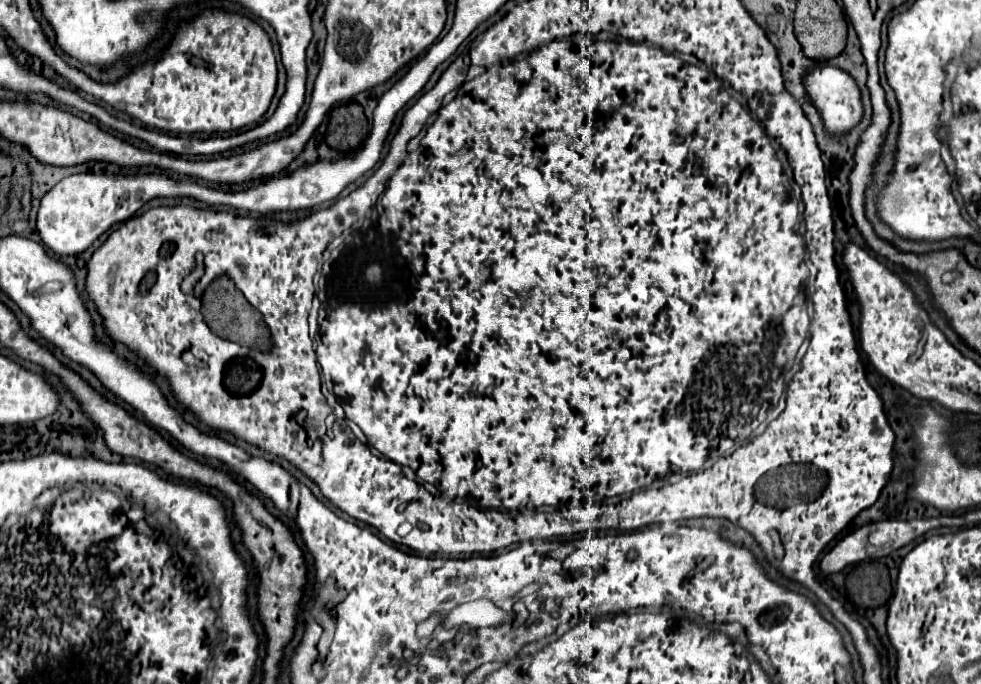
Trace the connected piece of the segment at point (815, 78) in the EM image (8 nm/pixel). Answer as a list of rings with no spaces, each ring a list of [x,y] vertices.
[[[816,65],[812,73],[804,77],[810,101],[820,111],[826,131],[832,135],[844,135],[850,127],[854,127],[862,119],[862,101],[860,101],[860,89],[856,81],[842,69],[830,67],[830,65]]]

